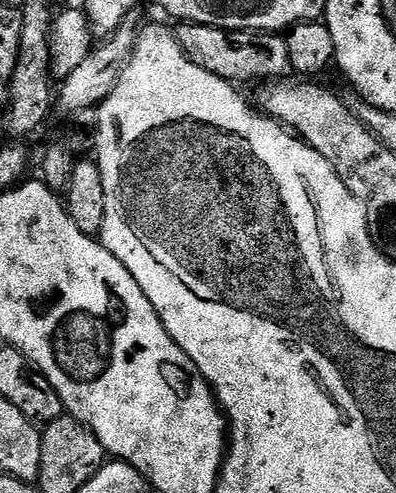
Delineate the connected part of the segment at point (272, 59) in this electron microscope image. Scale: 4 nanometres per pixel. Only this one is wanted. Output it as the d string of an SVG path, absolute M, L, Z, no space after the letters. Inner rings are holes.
M206 24L180 25L175 35L183 54L195 66L207 70L230 82L237 80L257 80L256 82L277 82L290 75L289 59L284 39L271 32L248 32L247 30L227 30L212 28Z

